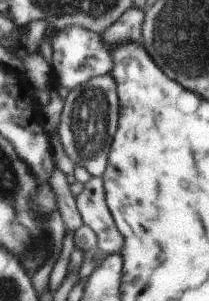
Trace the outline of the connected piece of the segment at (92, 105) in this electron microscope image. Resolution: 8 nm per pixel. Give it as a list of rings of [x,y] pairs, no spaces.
[[[105,74],[86,85],[68,91],[58,132],[68,157],[75,166],[82,166],[92,177],[103,177],[108,155],[119,126],[118,85],[114,77]]]

